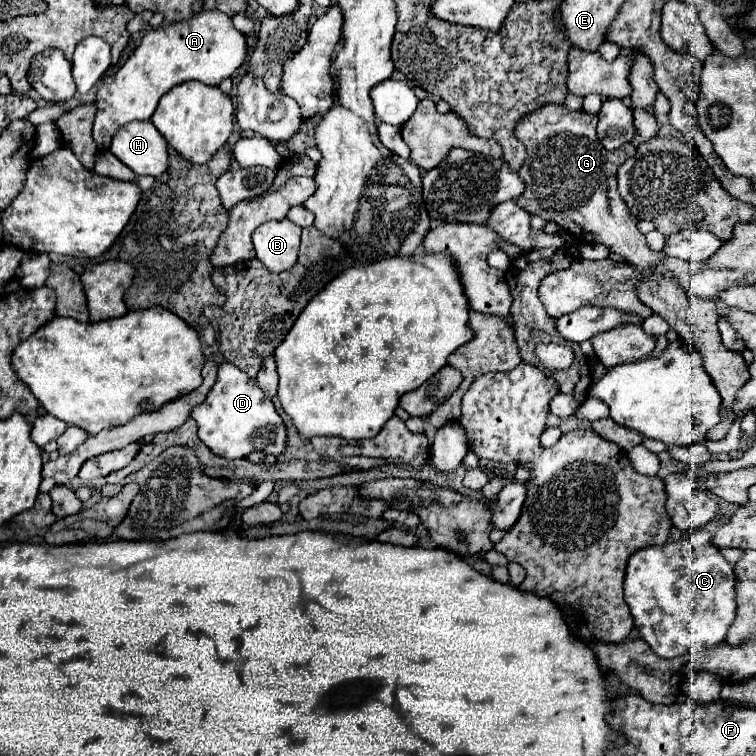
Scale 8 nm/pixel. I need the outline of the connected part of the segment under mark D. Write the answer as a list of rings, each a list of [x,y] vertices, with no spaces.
[[[221,362],[217,380],[207,398],[191,410],[191,418],[197,422],[199,438],[211,448],[211,452],[223,458],[243,458],[251,450],[265,450],[267,454],[281,454],[285,448],[285,426],[275,412],[273,402],[261,392],[253,378],[245,376],[229,362]]]

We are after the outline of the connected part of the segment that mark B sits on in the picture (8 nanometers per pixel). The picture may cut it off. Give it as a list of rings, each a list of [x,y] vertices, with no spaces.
[[[291,220],[265,222],[253,234],[257,260],[265,264],[269,272],[285,272],[299,256],[301,228]]]

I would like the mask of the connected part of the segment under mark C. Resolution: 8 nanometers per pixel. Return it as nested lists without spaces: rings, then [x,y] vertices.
[[[703,532],[631,554],[623,588],[641,638],[661,658],[717,648],[725,642],[737,612],[735,572]]]

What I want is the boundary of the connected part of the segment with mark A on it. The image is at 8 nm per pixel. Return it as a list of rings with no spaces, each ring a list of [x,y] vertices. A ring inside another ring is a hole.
[[[203,10],[189,20],[163,24],[149,30],[127,62],[109,76],[101,78],[101,86],[95,96],[95,126],[93,140],[99,150],[109,150],[115,132],[133,120],[151,120],[157,102],[173,86],[199,80],[209,86],[219,86],[221,80],[229,78],[243,62],[247,54],[245,38],[233,28],[231,18],[219,10]]]

